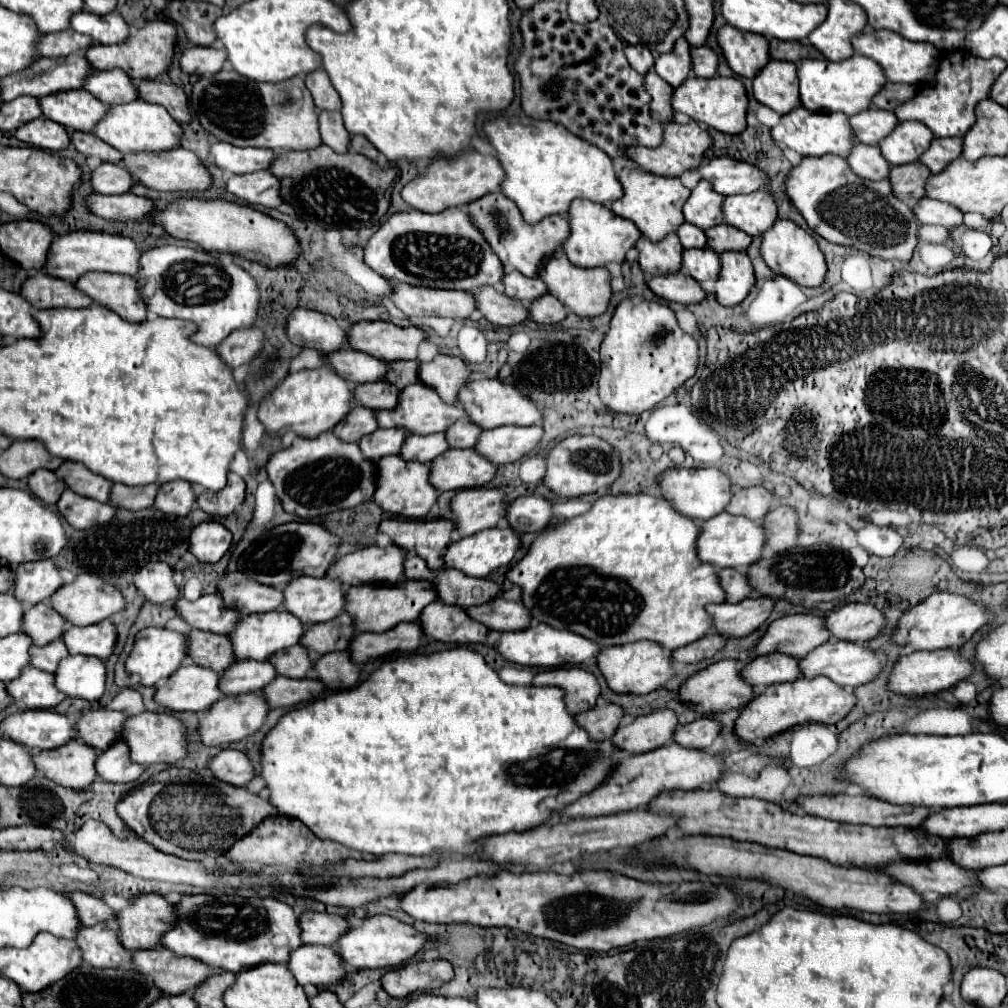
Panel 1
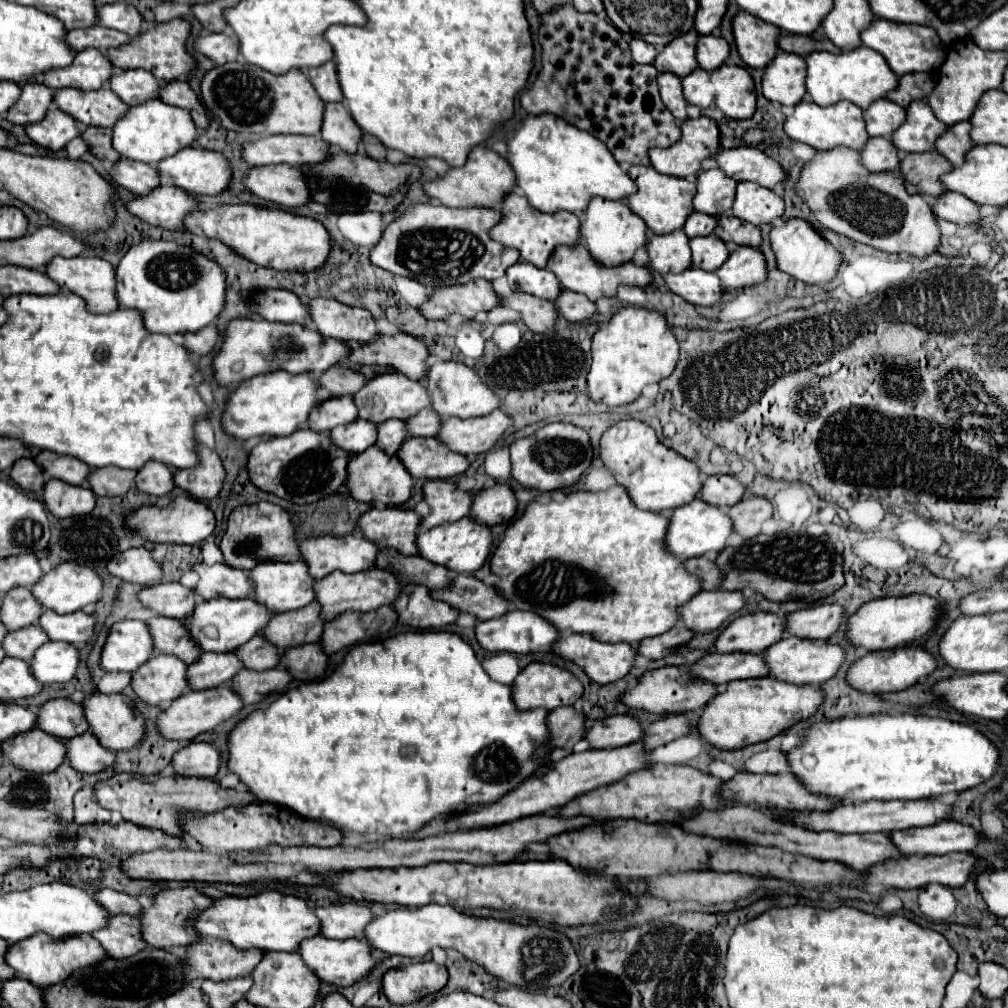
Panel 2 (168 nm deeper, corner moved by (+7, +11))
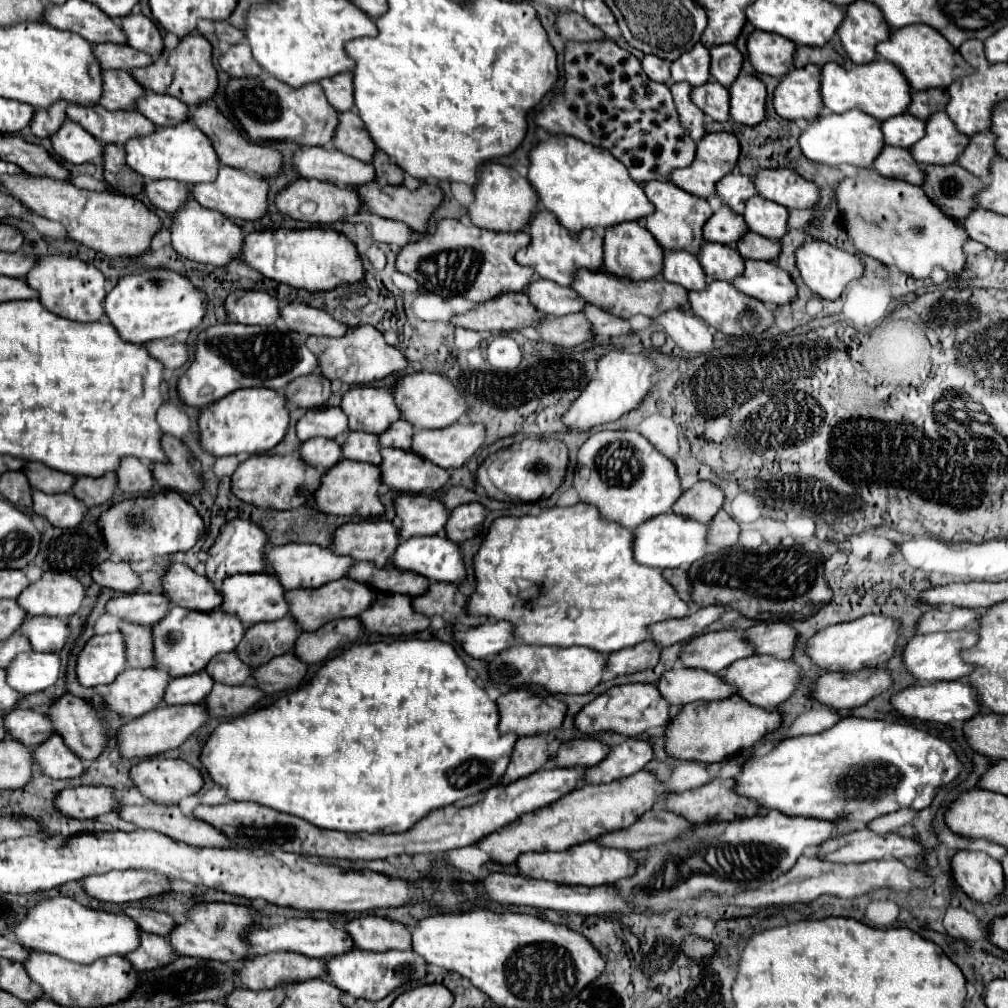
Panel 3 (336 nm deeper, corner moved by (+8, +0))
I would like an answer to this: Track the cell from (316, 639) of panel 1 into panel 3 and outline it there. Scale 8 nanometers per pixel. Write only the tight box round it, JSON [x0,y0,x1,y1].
[235,615,299,669]

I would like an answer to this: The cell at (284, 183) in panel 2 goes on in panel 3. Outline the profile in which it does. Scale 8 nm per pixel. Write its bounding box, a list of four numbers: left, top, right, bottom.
[275,179,363,223]

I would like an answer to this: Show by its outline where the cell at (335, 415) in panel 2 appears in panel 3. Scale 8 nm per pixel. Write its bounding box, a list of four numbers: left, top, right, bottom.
[295,407,347,441]

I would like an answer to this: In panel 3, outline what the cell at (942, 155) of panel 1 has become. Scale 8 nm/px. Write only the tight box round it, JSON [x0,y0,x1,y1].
[957,131,997,181]

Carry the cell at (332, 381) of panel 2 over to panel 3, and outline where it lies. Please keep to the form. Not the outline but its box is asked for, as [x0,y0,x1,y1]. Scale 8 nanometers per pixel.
[283,373,331,409]

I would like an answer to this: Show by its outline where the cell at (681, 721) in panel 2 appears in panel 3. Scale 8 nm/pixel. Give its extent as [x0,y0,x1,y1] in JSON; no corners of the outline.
[581,739,653,783]

